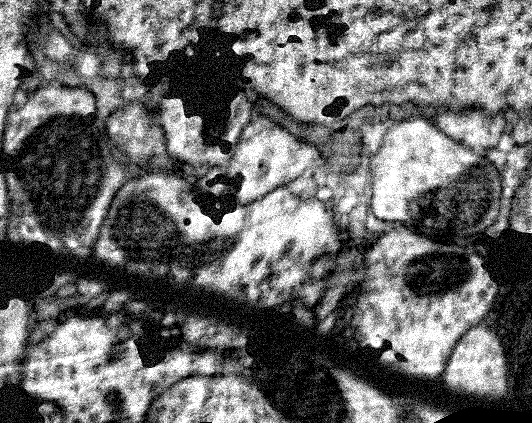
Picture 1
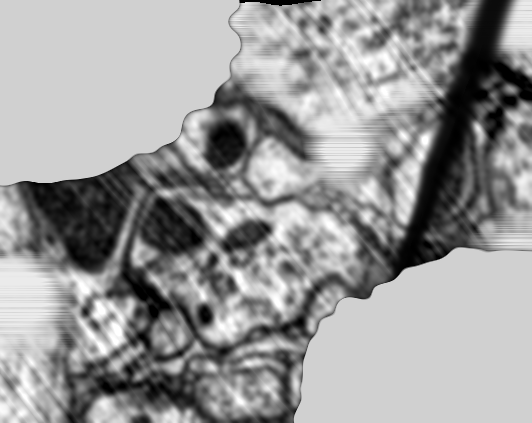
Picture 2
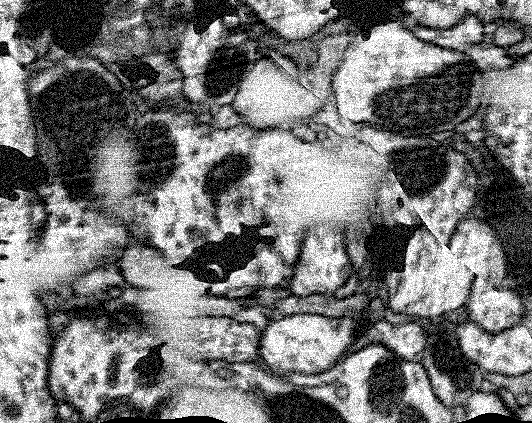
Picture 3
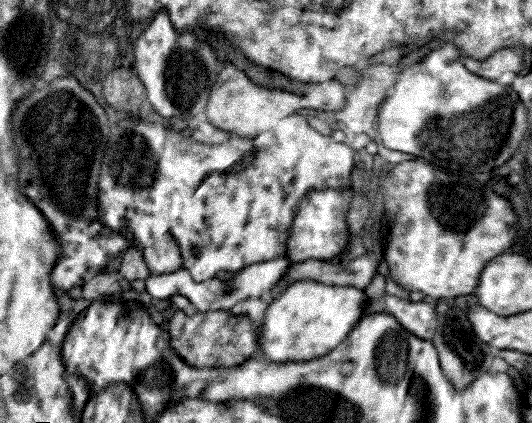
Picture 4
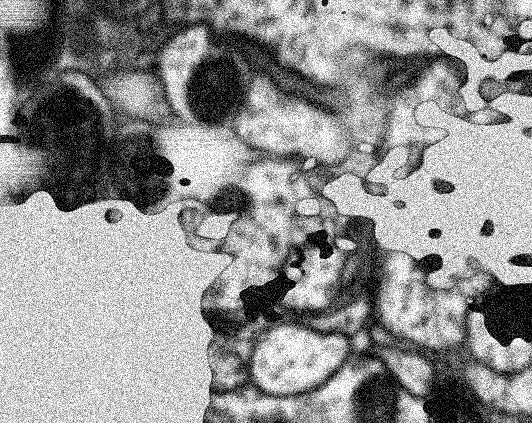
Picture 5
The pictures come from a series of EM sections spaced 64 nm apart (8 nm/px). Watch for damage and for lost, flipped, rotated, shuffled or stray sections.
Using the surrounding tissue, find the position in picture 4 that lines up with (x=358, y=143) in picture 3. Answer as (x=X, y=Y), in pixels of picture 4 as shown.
(x=371, y=139)

